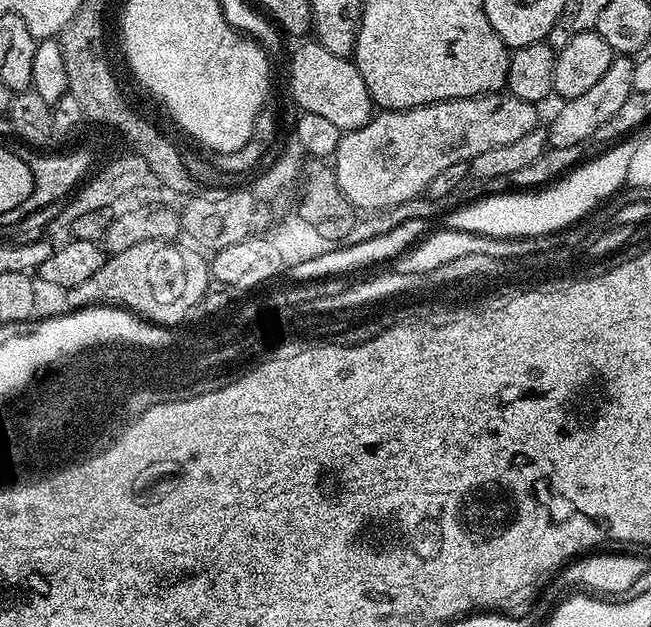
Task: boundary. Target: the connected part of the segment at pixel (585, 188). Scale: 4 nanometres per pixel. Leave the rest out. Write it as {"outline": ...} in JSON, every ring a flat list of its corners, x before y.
{"outline":[[601,151,592,161,581,163,571,172,539,190,504,190,499,194,481,195,481,200,456,208,446,220,454,230,470,230,474,234,527,238,529,236,558,233,584,218,583,207,592,202,607,201,610,191,610,154]]}

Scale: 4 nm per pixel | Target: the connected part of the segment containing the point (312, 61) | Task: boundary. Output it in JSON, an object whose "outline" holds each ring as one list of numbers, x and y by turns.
{"outline":[[309,42,293,54,292,65,288,68,288,84,300,112,319,114,333,126,338,126,341,134,357,132,372,121,372,95,366,90,366,82,362,82,362,74,355,63,347,56,330,54,330,50,320,44]]}

